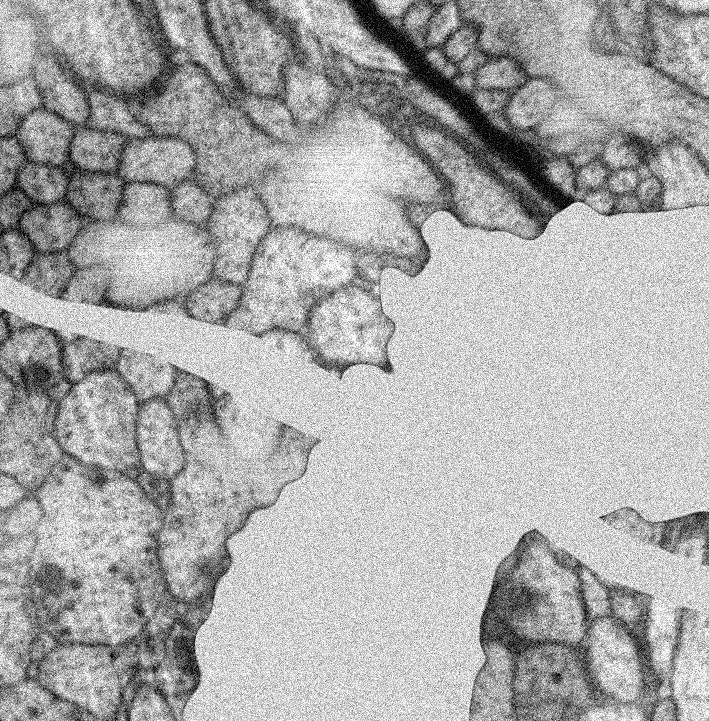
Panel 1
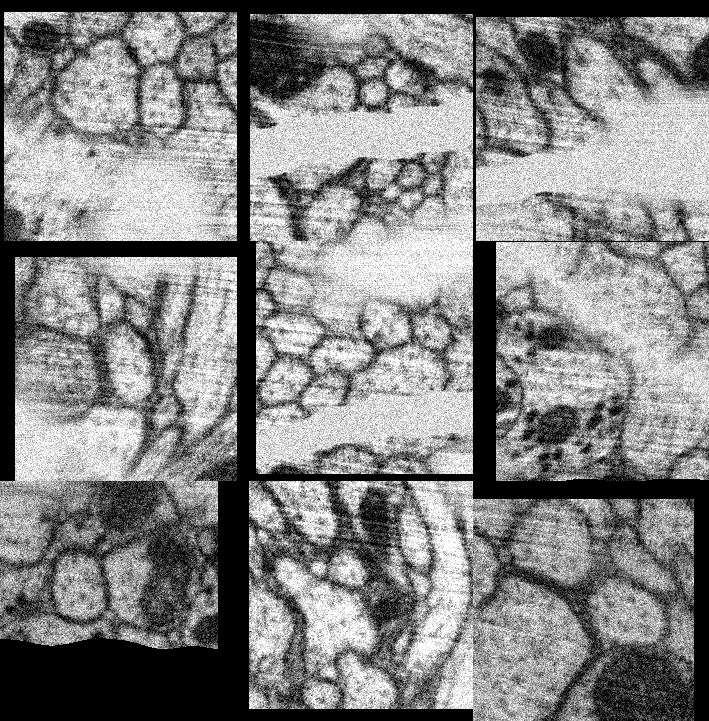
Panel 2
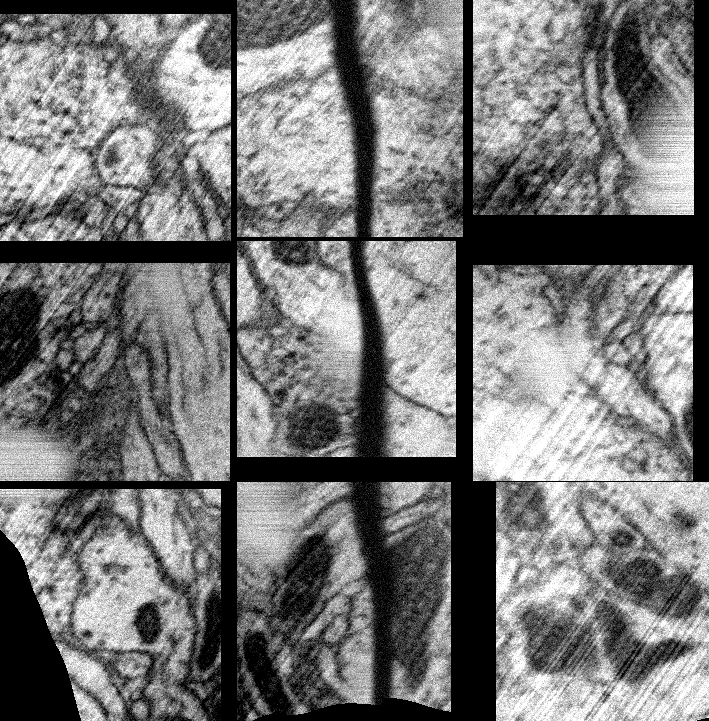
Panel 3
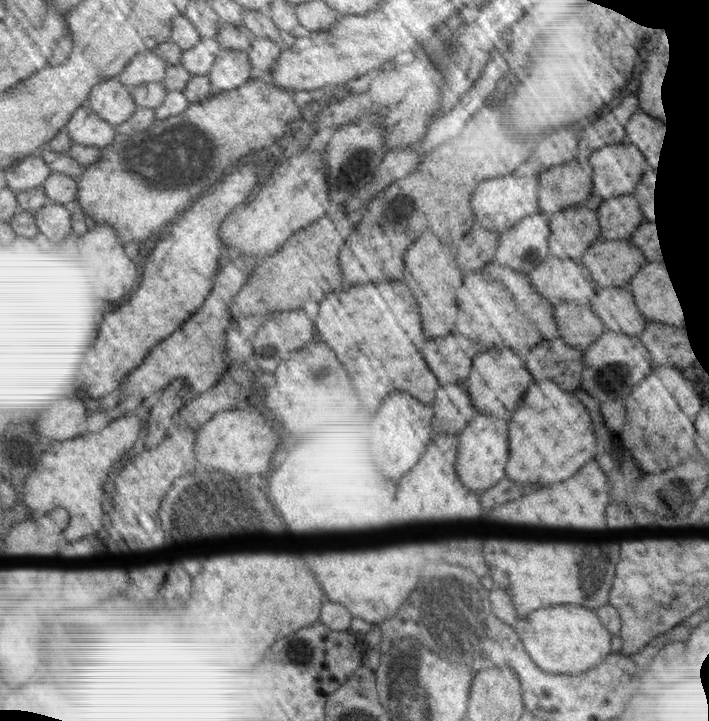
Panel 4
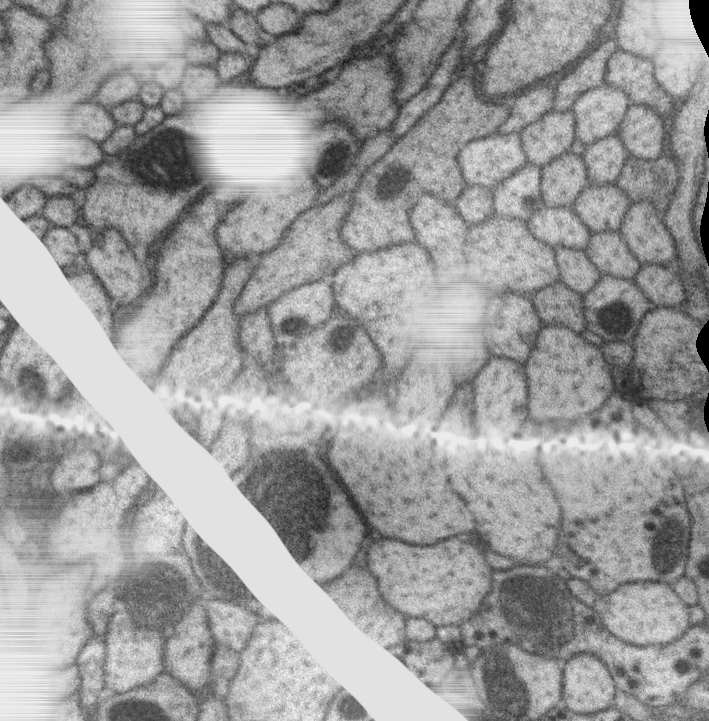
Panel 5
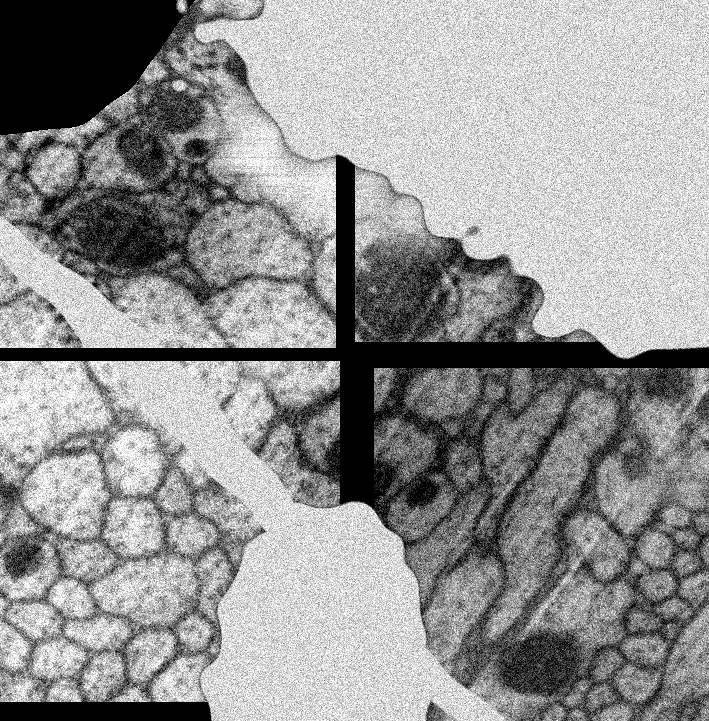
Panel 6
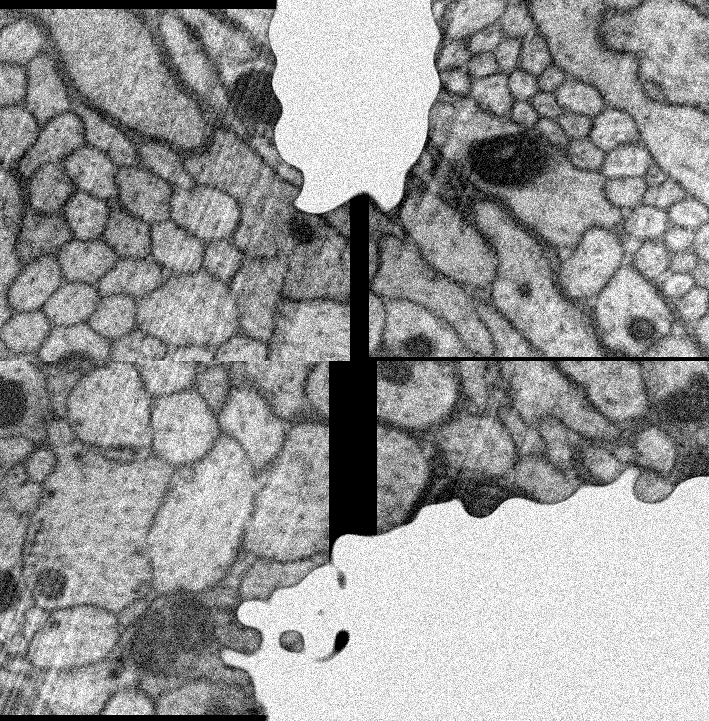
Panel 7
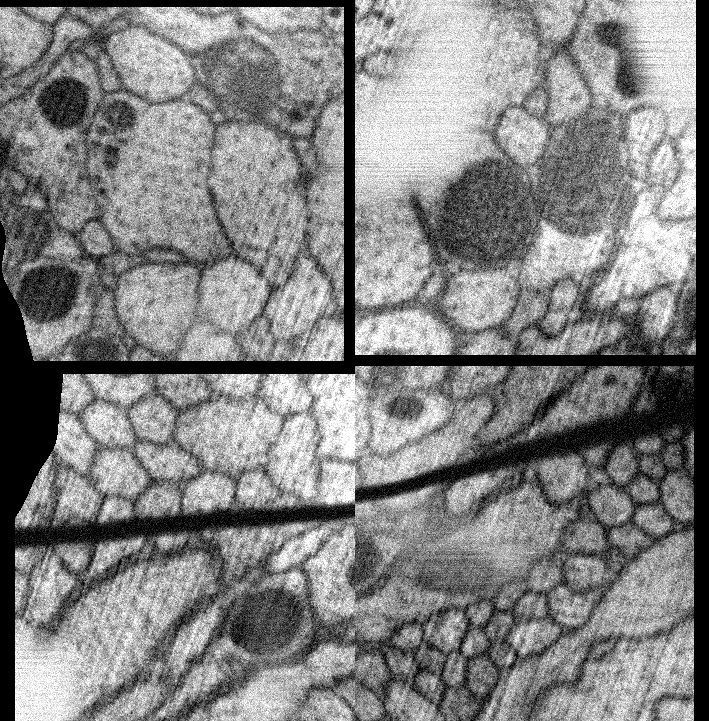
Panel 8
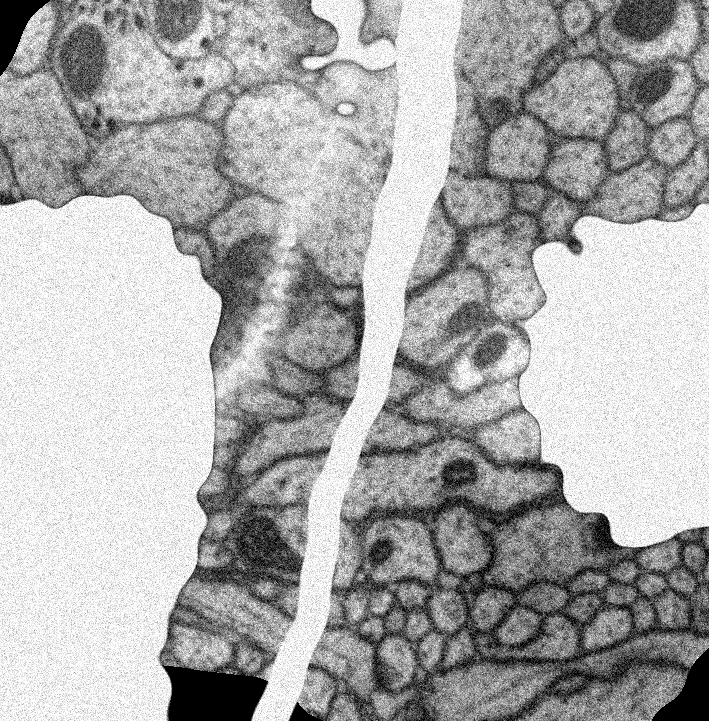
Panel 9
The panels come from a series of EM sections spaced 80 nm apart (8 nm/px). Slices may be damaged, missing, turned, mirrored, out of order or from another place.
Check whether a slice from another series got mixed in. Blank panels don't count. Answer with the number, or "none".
3

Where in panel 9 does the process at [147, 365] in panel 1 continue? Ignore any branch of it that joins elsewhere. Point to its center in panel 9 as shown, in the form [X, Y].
[577, 167]

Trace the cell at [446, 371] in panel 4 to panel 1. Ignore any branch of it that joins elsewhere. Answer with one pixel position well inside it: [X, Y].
[208, 305]

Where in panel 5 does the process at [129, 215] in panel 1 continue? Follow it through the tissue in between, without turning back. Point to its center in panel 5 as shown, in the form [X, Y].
[521, 195]

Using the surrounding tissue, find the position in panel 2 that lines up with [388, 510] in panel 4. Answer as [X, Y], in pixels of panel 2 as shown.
[473, 646]

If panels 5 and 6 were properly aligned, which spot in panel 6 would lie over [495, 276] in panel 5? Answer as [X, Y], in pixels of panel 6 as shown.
[157, 575]

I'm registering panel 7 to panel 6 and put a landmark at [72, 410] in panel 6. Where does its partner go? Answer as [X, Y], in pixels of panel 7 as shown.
[127, 486]

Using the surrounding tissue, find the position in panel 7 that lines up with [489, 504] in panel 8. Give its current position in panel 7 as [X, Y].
[524, 220]

